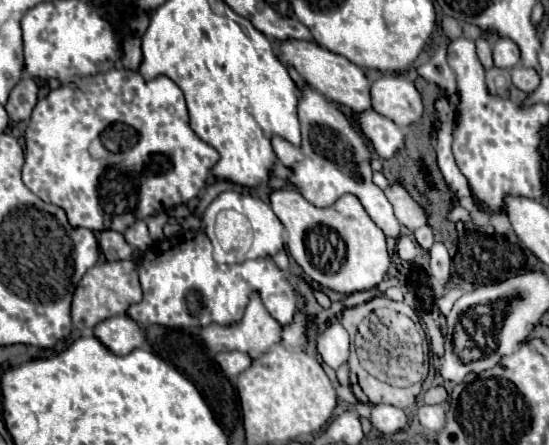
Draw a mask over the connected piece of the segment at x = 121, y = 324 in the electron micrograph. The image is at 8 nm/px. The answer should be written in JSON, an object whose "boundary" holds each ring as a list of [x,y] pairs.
{"boundary":[[[110,317],[94,327],[94,337],[114,355],[126,355],[144,345],[144,331],[130,317]]]}

